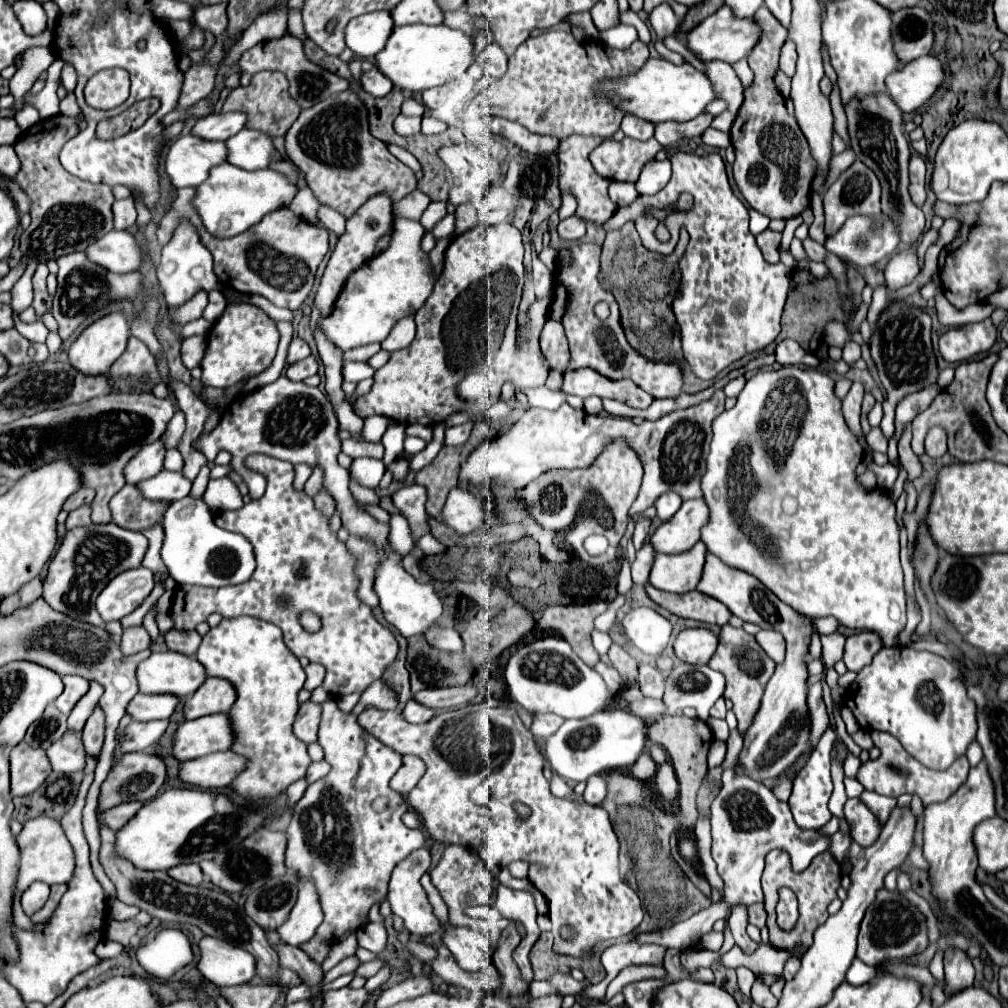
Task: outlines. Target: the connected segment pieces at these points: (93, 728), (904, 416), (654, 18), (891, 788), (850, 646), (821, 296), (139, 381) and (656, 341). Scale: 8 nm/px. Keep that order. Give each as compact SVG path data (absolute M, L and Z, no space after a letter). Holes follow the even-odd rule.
M100 706L94 708L92 716L88 718L84 730L82 730L82 740L86 746L86 752L90 756L98 756L102 742L104 742L104 712L100 712Z
M930 386L926 390L920 390L920 392L914 392L914 394L908 394L904 396L898 406L896 406L896 420L894 420L894 426L896 426L896 432L894 436L890 438L888 442L888 458L889 460L894 460L898 456L896 452L896 446L898 446L898 440L904 432L904 426L910 424L936 396L938 396L940 388L938 386Z
M663 2L652 10L652 14L650 14L650 26L652 26L654 34L656 34L656 40L654 40L656 52L658 52L662 58L666 58L666 60L670 60L670 62L674 62L674 64L684 62L684 58L682 58L680 54L676 54L676 52L672 52L672 50L668 50L668 48L664 46L664 38L666 38L666 36L674 36L674 34L676 34L676 28L680 26L678 17L674 14L674 10L672 10L668 2Z
M872 732L870 736L874 740L874 746L880 748L880 758L868 760L866 764L860 766L860 772L858 772L858 782L870 792L876 792L876 794L882 794L882 796L892 796L892 798L898 798L902 794L912 794L912 796L918 796L924 806L928 806L928 804L934 804L934 802L948 800L948 796L952 796L956 792L956 788L960 788L960 784L964 784L964 780L968 776L970 766L968 766L968 760L964 756L958 758L952 764L952 768L948 768L944 772L928 770L918 760L914 760L902 748L902 744L896 738L892 738L890 734Z
M860 632L860 634L848 636L846 650L844 650L846 668L852 672L860 672L860 668L864 668L880 648L882 648L882 642L872 632Z
M794 270L792 282L790 282L790 292L788 292L788 302L786 302L784 314L782 314L782 332L773 343L765 348L764 352L766 354L774 353L776 344L784 340L784 338L796 340L806 352L816 352L820 342L822 342L824 326L832 318L844 322L844 314L842 314L842 308L840 308L840 298L838 298L838 290L836 290L834 278L828 276L826 280L816 280L806 270L804 272Z
M134 336L128 340L126 352L112 364L108 374L112 386L110 394L152 392L154 386L160 382L160 372L154 356L150 354L148 346ZM144 378L148 380L144 382Z
M632 221L622 226L620 230L608 232L606 242L602 248L602 264L600 264L600 284L604 290L612 292L616 302L620 304L620 320L624 334L628 342L632 342L632 348L646 356L648 360L664 360L664 362L678 362L684 372L684 388L686 394L696 394L704 388L708 388L712 382L700 382L692 376L691 368L688 368L686 360L682 358L680 350L680 330L676 324L676 318L672 314L672 300L676 294L676 288L680 284L680 270L678 270L678 258L684 254L688 244L688 232L681 228L680 237L676 244L674 254L660 256L650 252L650 264L640 264L644 256L644 246L639 234L636 233Z

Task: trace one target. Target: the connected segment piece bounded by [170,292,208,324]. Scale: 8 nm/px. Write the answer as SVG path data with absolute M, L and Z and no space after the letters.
M196 292L196 296L192 296L184 306L176 308L174 312L170 310L170 318L172 322L176 320L176 324L186 324L192 322L196 318L202 318L202 312L208 304L208 294L206 292Z

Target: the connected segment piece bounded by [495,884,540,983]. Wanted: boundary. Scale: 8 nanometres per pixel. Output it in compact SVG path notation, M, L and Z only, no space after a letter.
M500 884L496 891L495 907L503 917L517 920L525 928L525 936L514 950L513 958L525 982L531 983L534 978L529 954L536 940L540 936L540 928L536 924L536 906L530 892L512 890Z

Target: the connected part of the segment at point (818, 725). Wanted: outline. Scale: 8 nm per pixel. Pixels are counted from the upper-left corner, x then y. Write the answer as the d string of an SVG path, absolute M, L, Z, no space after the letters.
M814 682L808 690L808 706L810 706L810 718L812 718L812 734L810 740L816 746L816 742L820 740L820 736L824 734L824 730L830 724L830 714L828 708L822 700L822 682Z

